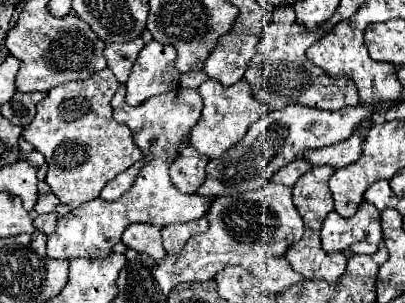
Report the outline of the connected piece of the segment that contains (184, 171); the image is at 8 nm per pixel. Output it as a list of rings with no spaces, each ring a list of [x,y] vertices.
[[[192,146],[180,150],[178,158],[170,166],[170,180],[182,194],[194,194],[204,182],[204,168],[208,158],[198,154]]]

